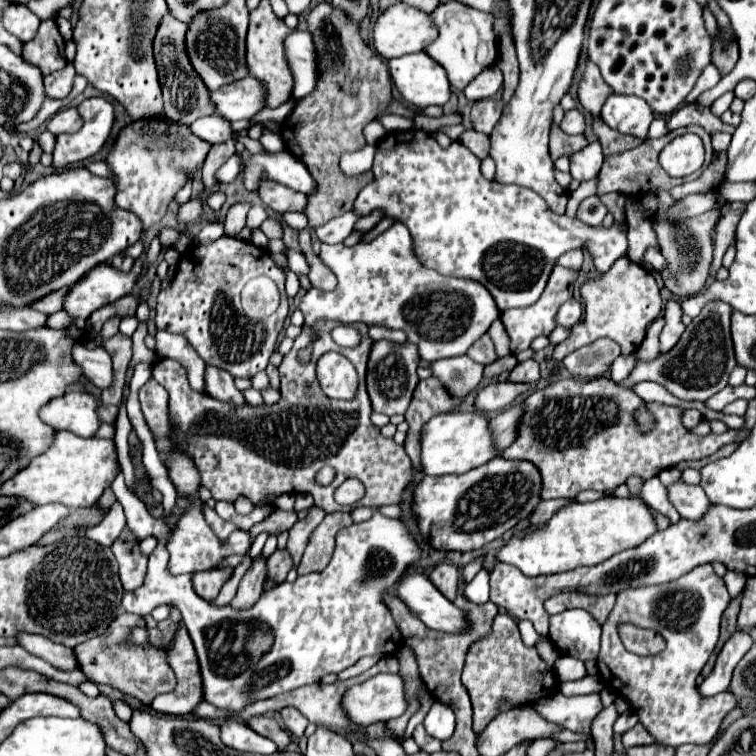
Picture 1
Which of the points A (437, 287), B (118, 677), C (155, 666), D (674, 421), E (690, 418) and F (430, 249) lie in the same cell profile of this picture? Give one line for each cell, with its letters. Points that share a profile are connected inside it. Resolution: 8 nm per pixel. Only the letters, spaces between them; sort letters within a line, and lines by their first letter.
A
B C
D
E
F

